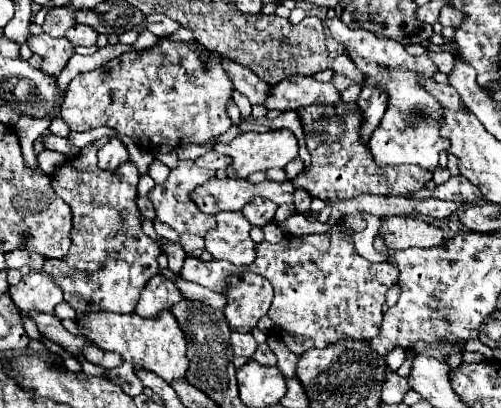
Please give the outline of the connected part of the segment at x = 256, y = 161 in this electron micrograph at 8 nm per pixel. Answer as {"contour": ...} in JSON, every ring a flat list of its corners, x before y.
{"contour":[[279,129,279,131,267,131,267,133,241,133,229,143,217,143,215,151,229,155,233,159,231,165,227,167,227,175,241,179,241,177,249,177,255,171,267,171,271,167,285,167,289,161,293,161,299,155,299,143,291,131]]}

